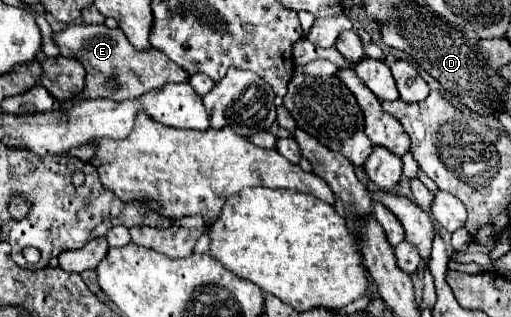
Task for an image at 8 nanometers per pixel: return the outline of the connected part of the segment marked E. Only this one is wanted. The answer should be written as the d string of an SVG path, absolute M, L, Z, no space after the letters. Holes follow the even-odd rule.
M71 25L65 31L59 31L53 35L55 45L61 49L61 55L79 59L87 71L85 78L85 89L71 100L61 103L61 108L65 112L80 99L97 99L97 97L109 97L115 101L125 101L125 99L137 99L143 93L149 93L153 89L159 89L167 83L181 83L189 79L189 73L175 65L163 51L159 49L147 49L139 51L135 49L123 29L109 29L107 25ZM109 77L115 77L121 85L119 91L109 91L105 89L105 81Z

